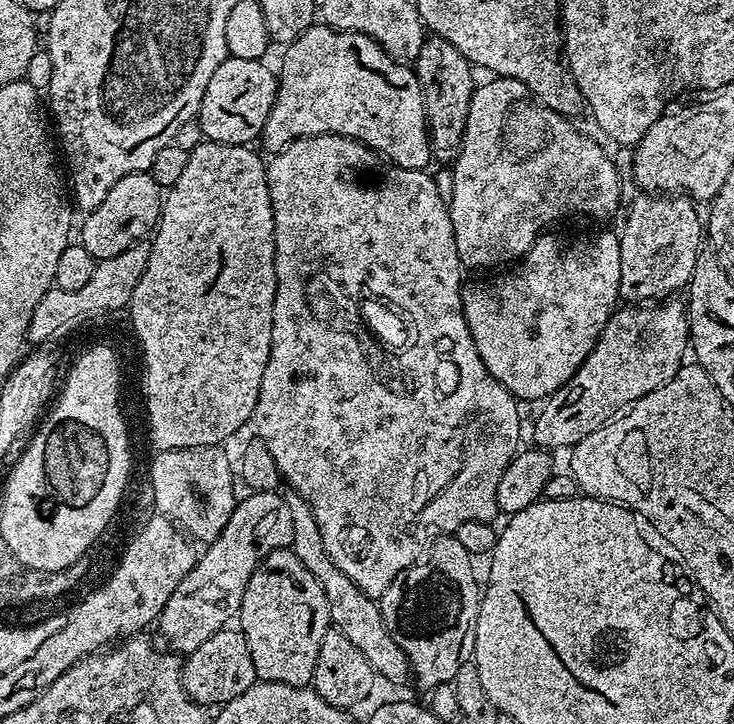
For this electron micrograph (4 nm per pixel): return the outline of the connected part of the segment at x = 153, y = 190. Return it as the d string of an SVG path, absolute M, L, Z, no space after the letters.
M151 171L126 174L126 178L118 178L114 186L110 186L110 194L102 198L102 202L83 217L84 225L78 228L78 243L90 253L93 260L114 258L114 254L122 254L133 247L144 235L155 229L162 207L162 190L158 182L154 182Z

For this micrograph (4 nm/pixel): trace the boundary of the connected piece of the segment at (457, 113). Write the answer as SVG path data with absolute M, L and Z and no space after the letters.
M441 36L427 37L414 61L414 71L423 90L424 112L427 114L429 140L435 161L453 159L464 137L466 120L469 117L470 98L476 89L472 76L473 65L456 46Z

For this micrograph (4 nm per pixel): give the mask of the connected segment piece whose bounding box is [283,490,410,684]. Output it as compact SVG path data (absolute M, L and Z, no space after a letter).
M291 490L285 491L283 498L286 506L290 506L290 522L294 522L290 547L300 565L310 570L318 586L322 586L322 594L326 594L328 603L328 619L331 627L337 632L346 634L346 638L350 638L350 642L354 642L354 646L362 650L366 662L370 662L370 666L381 681L389 680L392 684L404 684L407 680L409 682L408 655L404 653L402 646L398 646L398 642L394 642L394 638L390 638L386 622L380 613L379 603L360 589L353 580L346 578L346 574L342 574L342 570L330 558L326 542L322 542L322 530L318 530L318 522L314 522L314 514L306 501Z

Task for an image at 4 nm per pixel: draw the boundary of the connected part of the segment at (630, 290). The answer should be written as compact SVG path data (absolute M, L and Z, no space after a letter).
M640 194L632 204L628 218L624 222L619 233L620 246L620 286L619 297L635 296L635 301L644 302L658 300L674 294L676 290L685 289L692 280L694 263L697 261L697 254L701 251L704 238L704 222L699 218L695 201L686 194L677 195L678 198L655 198L648 194Z

